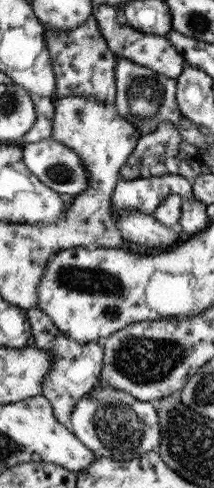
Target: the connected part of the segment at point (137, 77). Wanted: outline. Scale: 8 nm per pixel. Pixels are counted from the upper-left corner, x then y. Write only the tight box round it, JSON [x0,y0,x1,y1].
[114,58,181,135]

